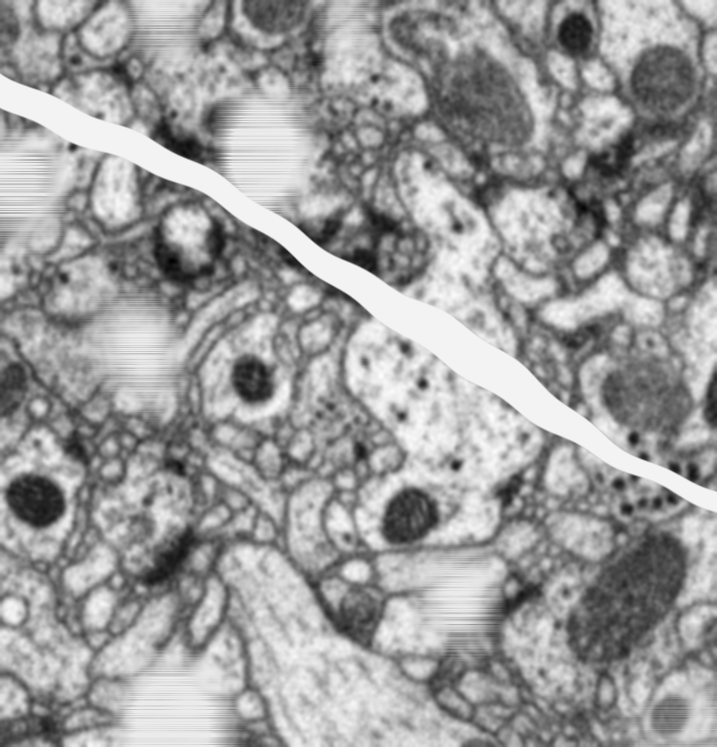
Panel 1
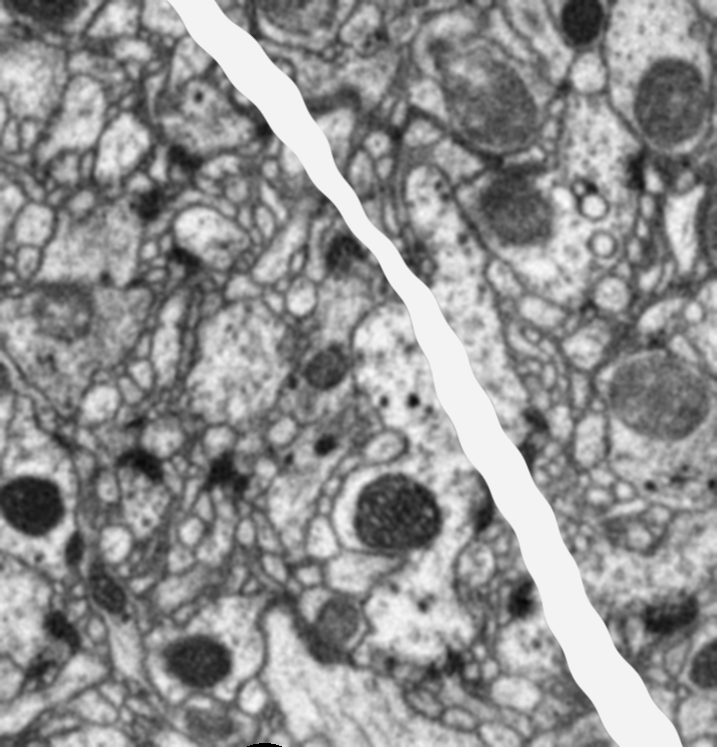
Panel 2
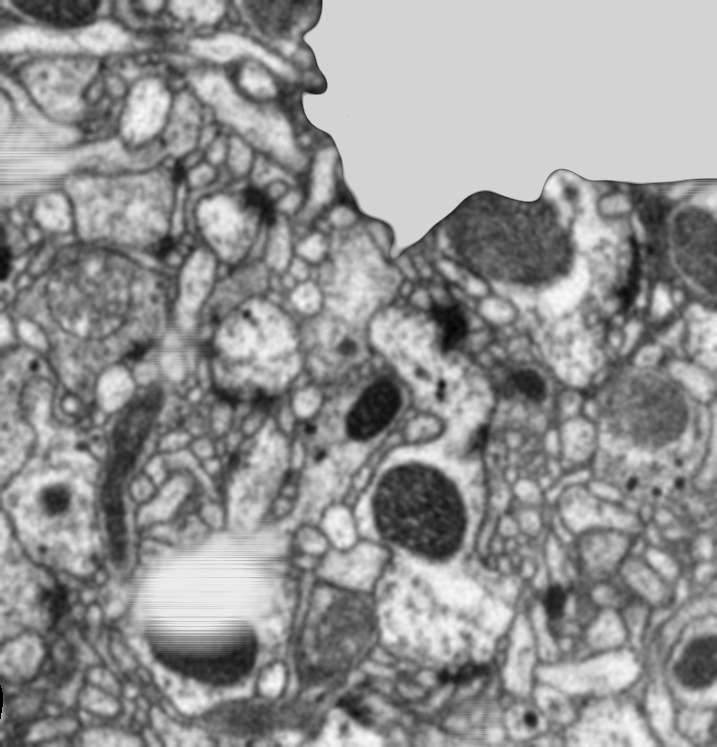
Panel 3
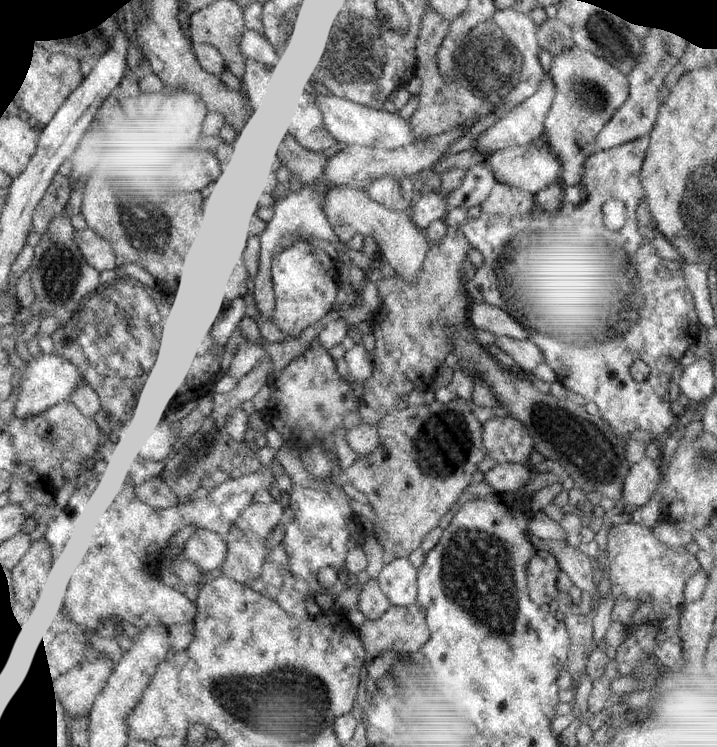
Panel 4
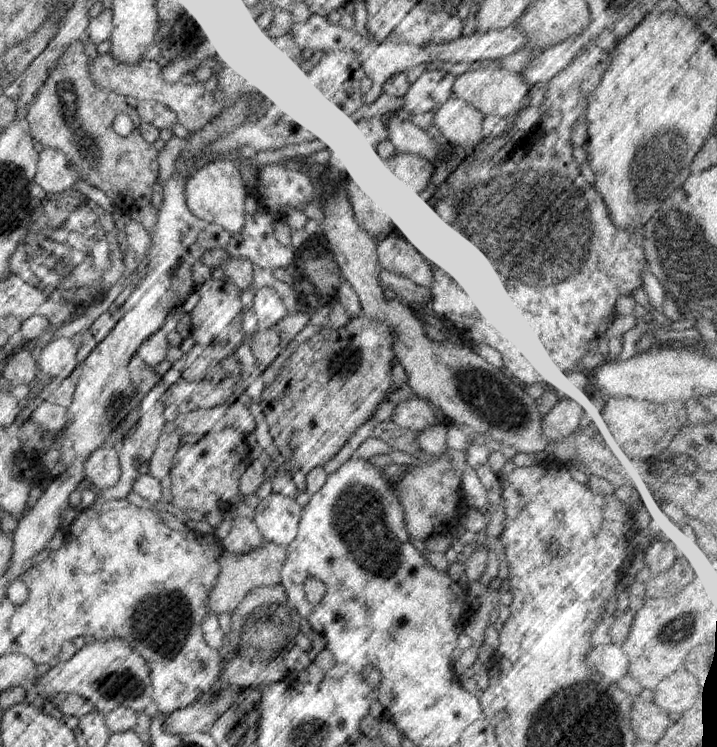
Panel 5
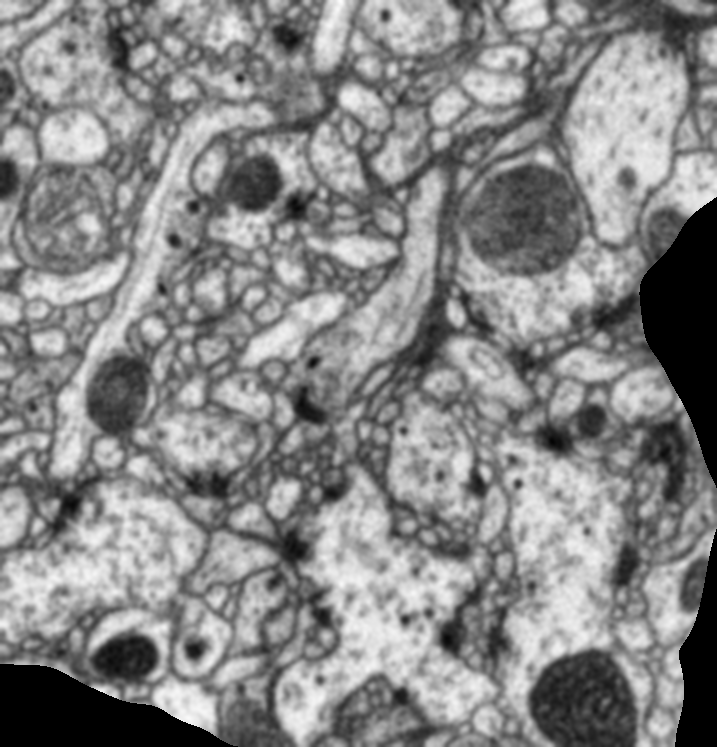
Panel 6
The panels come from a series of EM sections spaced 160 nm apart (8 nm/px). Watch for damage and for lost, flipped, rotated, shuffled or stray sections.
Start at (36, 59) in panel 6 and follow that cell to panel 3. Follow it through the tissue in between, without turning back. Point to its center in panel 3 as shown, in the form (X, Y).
(134, 210)

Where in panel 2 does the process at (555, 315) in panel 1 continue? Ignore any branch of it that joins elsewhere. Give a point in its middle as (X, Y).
(544, 315)

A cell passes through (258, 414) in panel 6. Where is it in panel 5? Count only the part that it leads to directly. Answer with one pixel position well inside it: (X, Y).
(204, 422)

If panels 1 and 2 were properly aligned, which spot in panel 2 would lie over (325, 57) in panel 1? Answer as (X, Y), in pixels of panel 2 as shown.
(338, 56)

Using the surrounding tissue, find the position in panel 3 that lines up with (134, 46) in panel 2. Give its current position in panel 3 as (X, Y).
(145, 39)

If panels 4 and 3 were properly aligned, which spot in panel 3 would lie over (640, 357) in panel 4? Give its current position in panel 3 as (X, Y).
(594, 311)

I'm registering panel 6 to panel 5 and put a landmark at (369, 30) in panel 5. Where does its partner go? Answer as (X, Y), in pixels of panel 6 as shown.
(346, 23)

